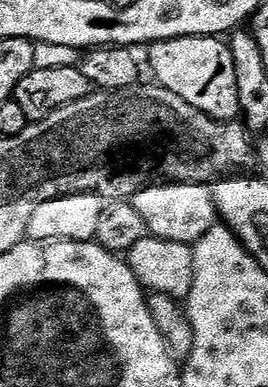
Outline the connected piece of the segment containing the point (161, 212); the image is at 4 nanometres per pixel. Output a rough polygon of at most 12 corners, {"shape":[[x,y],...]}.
{"shape":[[149,184],[130,203],[151,235],[195,245],[218,220],[211,187]]}

